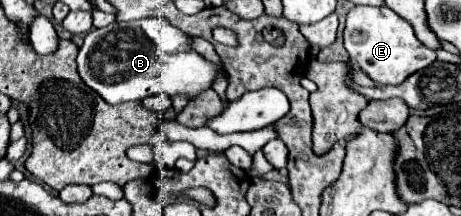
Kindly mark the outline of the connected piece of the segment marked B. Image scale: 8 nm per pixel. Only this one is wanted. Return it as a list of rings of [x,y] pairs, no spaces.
[[[151,16],[93,28],[79,48],[79,74],[83,82],[105,102],[121,104],[143,100],[153,94],[163,94],[167,98],[187,94],[193,98],[211,86],[217,76],[217,68],[199,56],[191,48],[189,38],[179,28],[171,26],[167,18]]]

